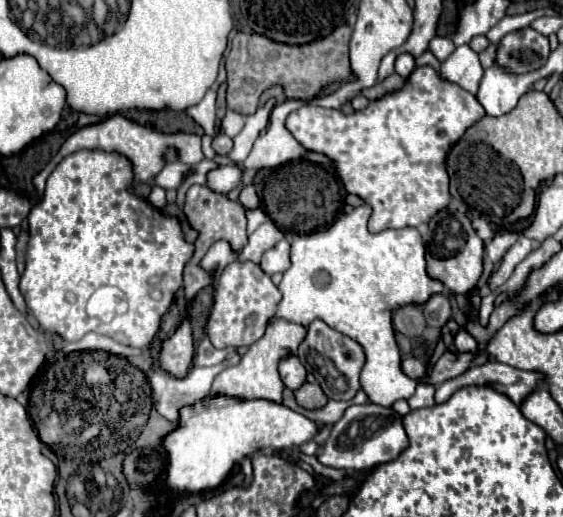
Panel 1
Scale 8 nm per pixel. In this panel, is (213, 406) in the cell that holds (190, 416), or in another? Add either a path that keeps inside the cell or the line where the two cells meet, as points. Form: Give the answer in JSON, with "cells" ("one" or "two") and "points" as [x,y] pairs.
{"cells":"one","points":[[201,416]]}

